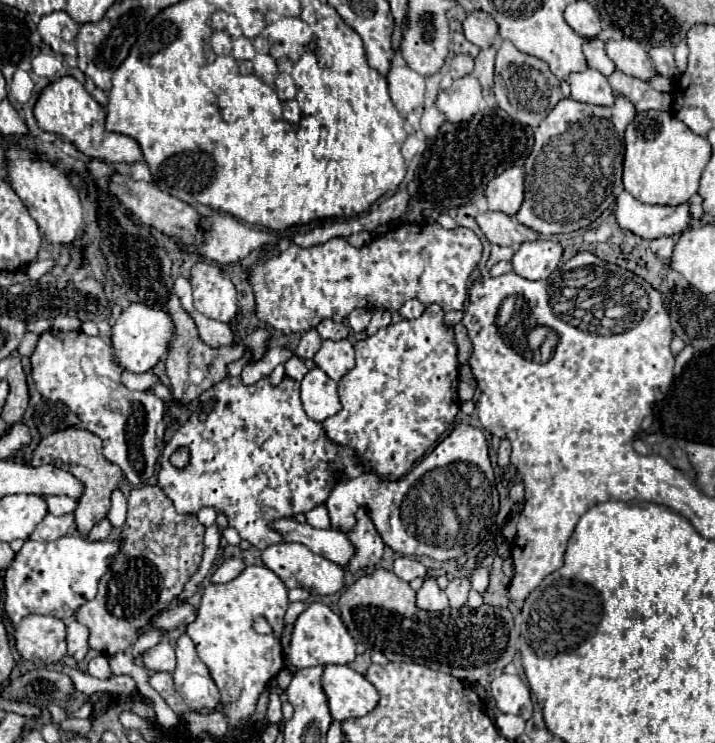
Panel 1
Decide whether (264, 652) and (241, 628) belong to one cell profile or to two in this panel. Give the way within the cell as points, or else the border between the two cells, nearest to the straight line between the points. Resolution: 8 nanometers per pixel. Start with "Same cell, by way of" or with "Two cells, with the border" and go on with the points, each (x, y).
Same cell, by way of (235, 634)

